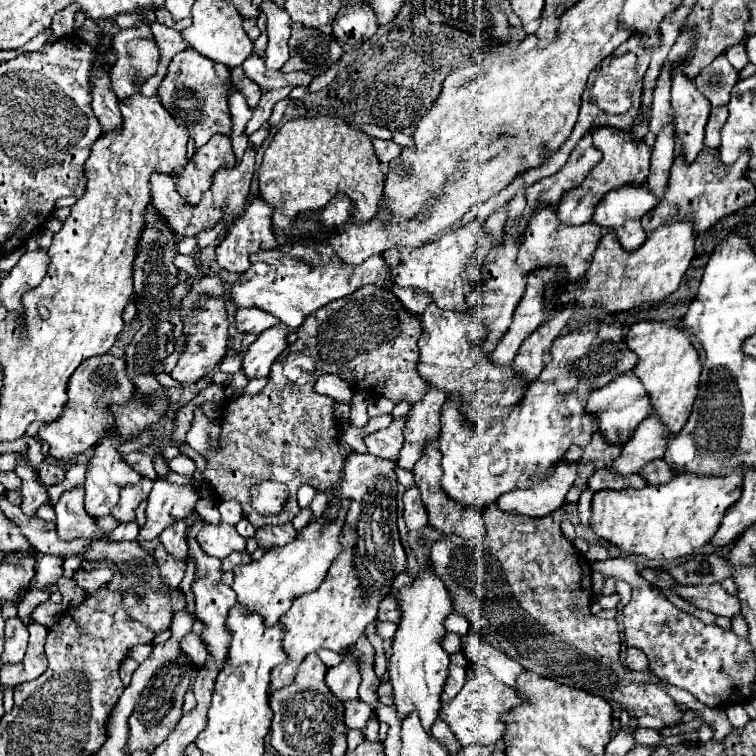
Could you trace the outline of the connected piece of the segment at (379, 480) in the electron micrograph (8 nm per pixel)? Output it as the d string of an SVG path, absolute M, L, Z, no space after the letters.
M350 451L346 455L344 469L342 469L342 483L340 483L340 489L336 489L332 495L330 505L334 505L334 507L328 509L330 511L328 517L334 519L338 513L340 501L350 499L350 507L346 511L344 525L342 525L340 539L338 539L342 543L342 551L340 551L336 563L328 569L322 585L312 593L294 597L290 609L280 617L280 625L284 625L282 647L284 647L288 659L286 659L286 665L282 665L278 669L278 675L272 673L272 683L270 683L272 691L286 687L288 683L294 681L296 669L300 667L302 659L308 653L322 649L322 647L342 653L344 649L354 645L354 641L364 633L366 625L376 619L378 605L388 595L392 581L396 579L398 573L406 571L406 553L400 543L398 527L396 527L396 493L398 493L398 477L396 477L394 459L382 459L382 457L376 457L370 453L356 453L356 451Z

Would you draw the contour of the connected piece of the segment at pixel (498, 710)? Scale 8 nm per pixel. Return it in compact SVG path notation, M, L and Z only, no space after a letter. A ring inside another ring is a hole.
M470 665L466 671L466 683L451 702L442 703L439 716L450 726L454 737L462 747L470 745L494 745L502 739L506 725L500 721L502 715L520 704L516 691L498 681L488 669Z

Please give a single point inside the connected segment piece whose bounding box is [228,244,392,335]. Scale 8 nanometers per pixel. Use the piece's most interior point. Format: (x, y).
(279, 281)

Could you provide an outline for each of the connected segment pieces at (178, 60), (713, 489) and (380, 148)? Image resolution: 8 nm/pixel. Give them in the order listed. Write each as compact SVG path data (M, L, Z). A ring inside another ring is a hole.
M184 49L178 53L170 67L166 79L158 87L158 97L164 109L188 129L188 137L194 141L194 147L208 143L212 135L230 135L232 119L228 107L228 85L216 75L214 61L200 57L194 49Z
M736 469L728 477L680 473L670 483L664 483L664 485L648 485L644 489L622 489L622 491L602 489L602 491L596 491L592 497L590 527L598 539L616 545L618 549L622 549L622 553L642 555L654 561L664 561L664 559L674 561L674 559L692 555L696 549L700 549L704 543L712 539L726 509L740 499L742 477L744 477L742 469Z
M372 139L374 145L374 153L378 157L380 163L388 163L392 159L396 159L402 153L402 147L396 145L394 141L382 141L382 139Z

